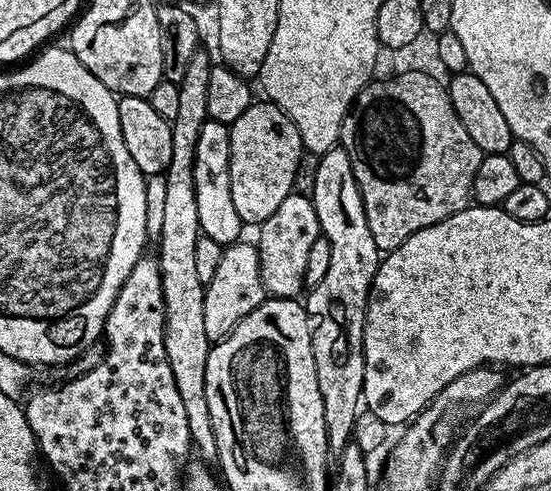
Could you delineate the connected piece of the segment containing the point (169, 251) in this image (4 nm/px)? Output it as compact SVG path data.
M200 47L189 59L189 68L179 84L179 104L177 119L171 126L173 135L173 159L169 159L165 183L165 208L161 218L161 235L157 239L157 256L161 271L161 291L165 303L165 351L169 355L169 367L173 367L173 377L177 379L177 389L181 391L181 401L185 403L185 413L189 415L191 440L197 453L207 463L218 462L217 439L213 435L213 419L209 419L209 403L205 403L205 363L211 350L212 341L205 335L205 295L204 285L197 275L193 250L200 237L197 219L197 193L193 183L193 167L197 135L209 118L207 116L207 96L209 92L209 71L213 58Z

